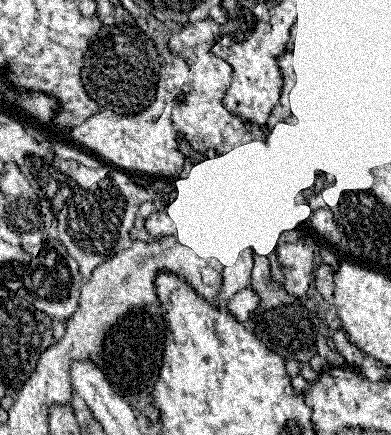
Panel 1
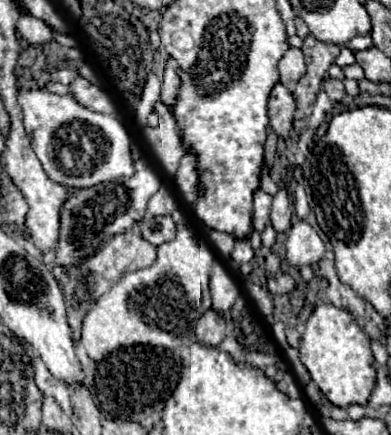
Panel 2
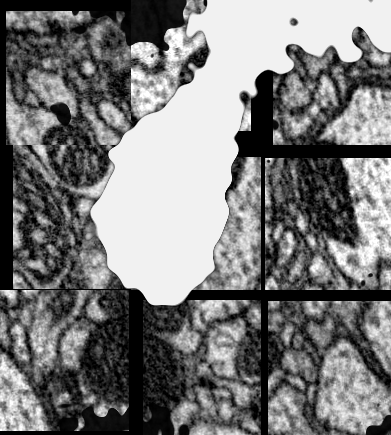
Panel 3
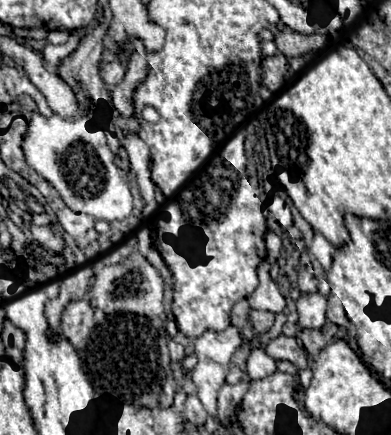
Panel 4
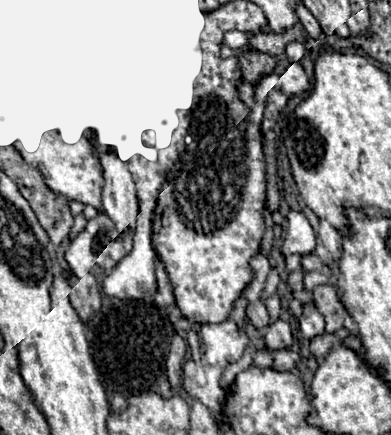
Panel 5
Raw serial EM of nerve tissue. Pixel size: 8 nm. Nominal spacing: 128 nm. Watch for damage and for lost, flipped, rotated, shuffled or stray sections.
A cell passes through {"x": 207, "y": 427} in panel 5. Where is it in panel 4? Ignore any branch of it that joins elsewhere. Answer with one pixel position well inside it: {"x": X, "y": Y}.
{"x": 196, "y": 416}

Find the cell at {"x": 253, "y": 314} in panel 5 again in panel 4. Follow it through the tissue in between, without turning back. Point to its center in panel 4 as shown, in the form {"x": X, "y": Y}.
{"x": 261, "y": 322}

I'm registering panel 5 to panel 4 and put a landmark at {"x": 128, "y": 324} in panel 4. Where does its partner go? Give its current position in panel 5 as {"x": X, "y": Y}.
{"x": 137, "y": 318}

